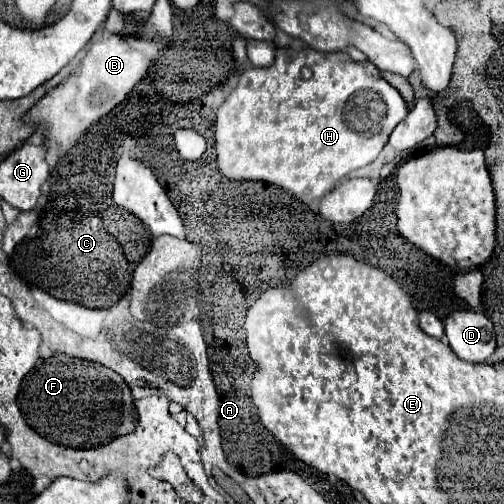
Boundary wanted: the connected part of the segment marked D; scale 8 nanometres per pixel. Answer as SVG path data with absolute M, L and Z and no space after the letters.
M455 312L445 320L445 336L453 352L469 362L483 364L495 352L495 330L487 316L467 312Z

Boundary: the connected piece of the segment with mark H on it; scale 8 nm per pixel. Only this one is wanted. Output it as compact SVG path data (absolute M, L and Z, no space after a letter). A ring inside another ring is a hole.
M307 48L305 50L305 56L295 56L291 58L289 52L279 52L277 58L275 58L275 64L269 66L269 68L251 68L251 70L245 70L235 86L235 90L229 94L229 98L223 102L223 106L219 108L217 112L217 120L215 120L215 152L217 152L217 168L221 170L223 176L227 176L229 180L263 180L267 184L275 184L291 194L295 194L301 202L313 202L317 198L323 198L327 192L333 190L335 182L341 180L343 176L347 176L349 172L357 170L357 168L363 168L367 166L369 162L373 162L379 152L383 150L389 134L393 132L393 128L407 116L407 110L405 110L405 102L401 98L401 94L389 84L383 80L381 72L377 70L375 64L371 62L355 62L349 58L347 52L317 52L313 48ZM303 66L309 66L313 70L313 76L309 80L303 80L301 78L301 68Z

